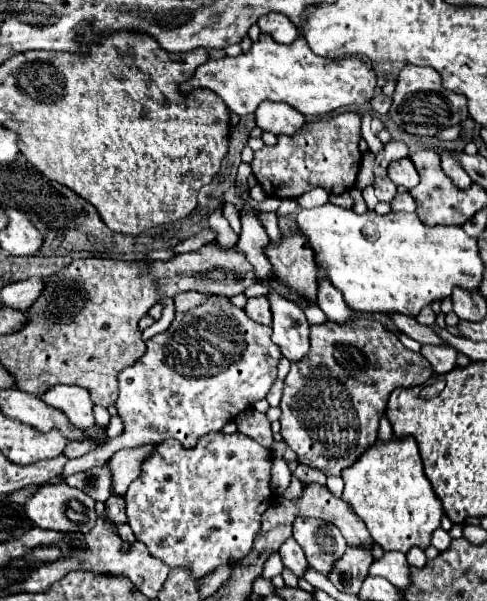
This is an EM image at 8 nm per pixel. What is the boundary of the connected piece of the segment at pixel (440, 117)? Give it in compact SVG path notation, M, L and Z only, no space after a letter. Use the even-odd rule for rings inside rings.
M405 65L397 77L397 87L393 93L393 105L391 105L389 117L395 125L399 125L403 131L411 135L435 137L441 129L447 129L465 121L469 113L467 113L467 99L463 99L463 95L459 93L443 89L441 75L433 71L433 67Z

